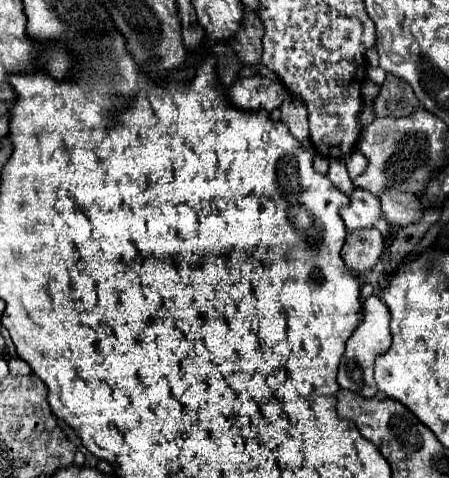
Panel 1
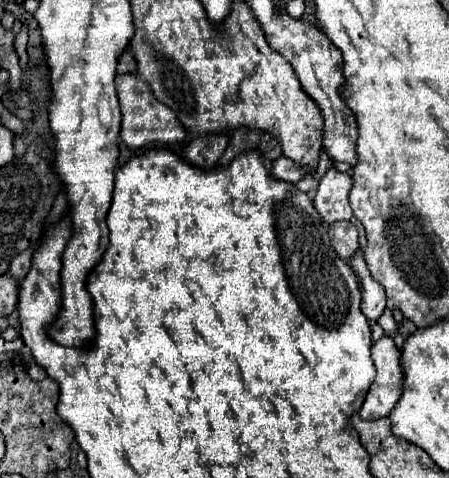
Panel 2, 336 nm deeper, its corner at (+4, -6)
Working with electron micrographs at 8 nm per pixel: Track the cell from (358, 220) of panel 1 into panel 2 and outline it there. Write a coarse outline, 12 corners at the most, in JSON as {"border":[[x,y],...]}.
{"border":[[334,166],[322,176],[314,206],[324,222],[352,218],[352,178]]}

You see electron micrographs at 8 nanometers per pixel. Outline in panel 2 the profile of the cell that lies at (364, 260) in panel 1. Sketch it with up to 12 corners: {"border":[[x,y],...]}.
{"border":[[352,222],[330,226],[330,242],[342,260],[358,250]]}

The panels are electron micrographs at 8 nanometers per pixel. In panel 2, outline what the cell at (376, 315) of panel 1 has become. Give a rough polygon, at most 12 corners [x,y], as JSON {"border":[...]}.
{"border":[[372,344],[376,378],[360,408],[364,420],[390,414],[402,396],[400,350]]}

